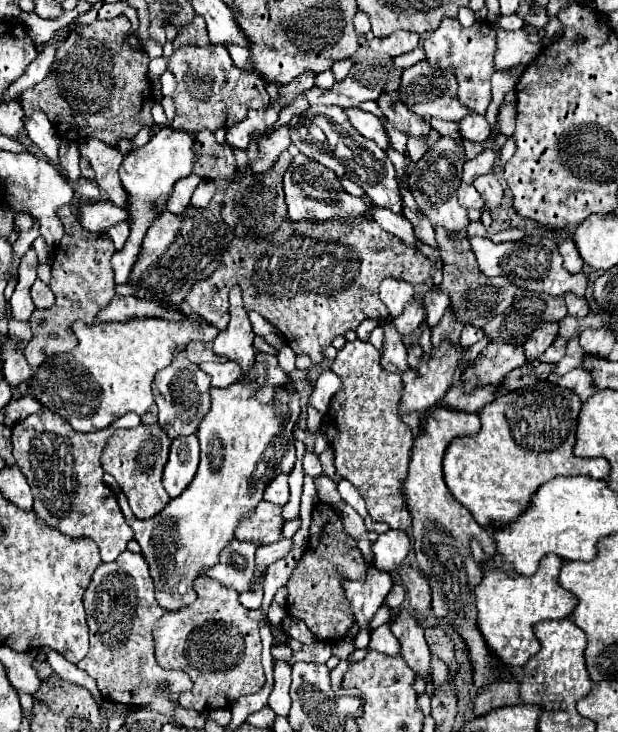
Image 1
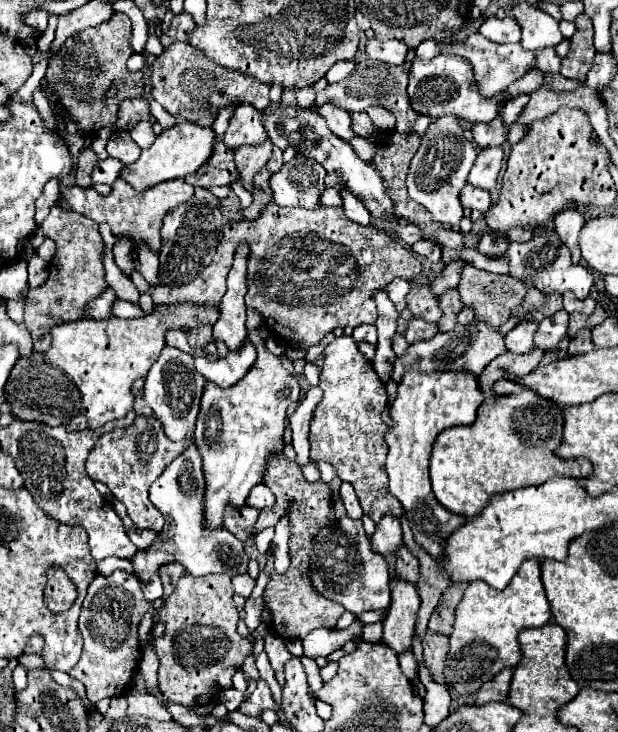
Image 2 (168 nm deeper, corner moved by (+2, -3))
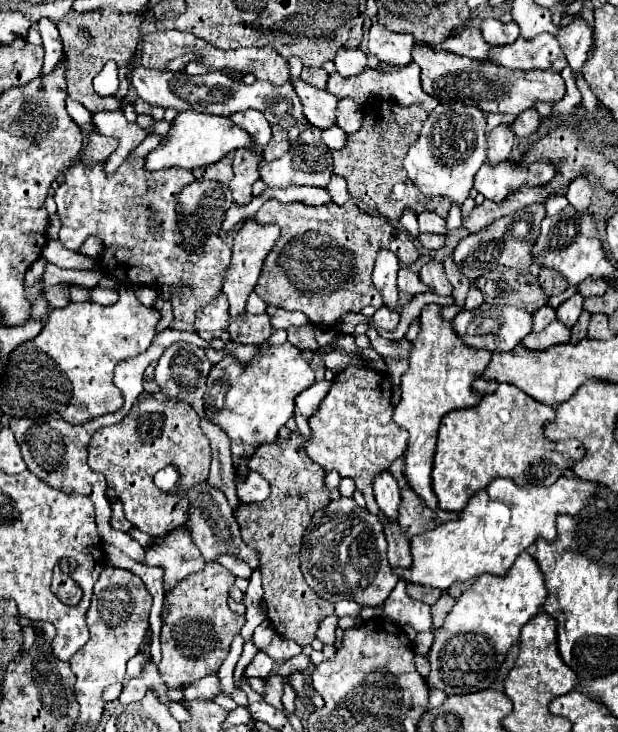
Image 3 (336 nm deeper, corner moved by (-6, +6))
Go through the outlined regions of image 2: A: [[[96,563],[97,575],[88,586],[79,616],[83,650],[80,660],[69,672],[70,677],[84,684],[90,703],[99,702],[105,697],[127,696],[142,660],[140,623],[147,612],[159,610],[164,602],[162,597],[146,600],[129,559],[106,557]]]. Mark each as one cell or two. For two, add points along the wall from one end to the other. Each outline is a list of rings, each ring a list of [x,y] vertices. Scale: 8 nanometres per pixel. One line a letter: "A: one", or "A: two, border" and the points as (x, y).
A: two, border (97, 573), (107, 575), (114, 570), (123, 569), (133, 575)

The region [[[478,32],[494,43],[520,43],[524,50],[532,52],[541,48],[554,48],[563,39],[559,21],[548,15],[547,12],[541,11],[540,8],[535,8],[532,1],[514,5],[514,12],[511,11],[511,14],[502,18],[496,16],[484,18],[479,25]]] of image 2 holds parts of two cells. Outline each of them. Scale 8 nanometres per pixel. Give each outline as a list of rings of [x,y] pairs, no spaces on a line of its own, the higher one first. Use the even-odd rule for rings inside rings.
[[[532,1],[514,5],[513,18],[516,18],[521,29],[521,41],[524,50],[535,52],[537,49],[554,48],[563,39],[559,21],[535,8]]]
[[[511,14],[502,18],[496,16],[484,18],[478,32],[494,43],[519,43],[521,41],[520,24]]]

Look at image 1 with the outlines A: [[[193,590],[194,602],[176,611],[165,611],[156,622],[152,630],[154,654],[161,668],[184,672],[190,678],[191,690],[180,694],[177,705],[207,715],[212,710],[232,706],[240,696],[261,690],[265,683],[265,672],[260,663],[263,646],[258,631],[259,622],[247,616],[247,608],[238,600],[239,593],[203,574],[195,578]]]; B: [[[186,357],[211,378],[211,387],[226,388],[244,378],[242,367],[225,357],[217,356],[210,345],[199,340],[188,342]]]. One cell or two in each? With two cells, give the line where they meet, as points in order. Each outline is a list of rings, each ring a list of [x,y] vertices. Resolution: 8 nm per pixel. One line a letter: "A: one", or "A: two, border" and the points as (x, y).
A: one
B: two, border (225, 360), (220, 362), (202, 361), (198, 365)

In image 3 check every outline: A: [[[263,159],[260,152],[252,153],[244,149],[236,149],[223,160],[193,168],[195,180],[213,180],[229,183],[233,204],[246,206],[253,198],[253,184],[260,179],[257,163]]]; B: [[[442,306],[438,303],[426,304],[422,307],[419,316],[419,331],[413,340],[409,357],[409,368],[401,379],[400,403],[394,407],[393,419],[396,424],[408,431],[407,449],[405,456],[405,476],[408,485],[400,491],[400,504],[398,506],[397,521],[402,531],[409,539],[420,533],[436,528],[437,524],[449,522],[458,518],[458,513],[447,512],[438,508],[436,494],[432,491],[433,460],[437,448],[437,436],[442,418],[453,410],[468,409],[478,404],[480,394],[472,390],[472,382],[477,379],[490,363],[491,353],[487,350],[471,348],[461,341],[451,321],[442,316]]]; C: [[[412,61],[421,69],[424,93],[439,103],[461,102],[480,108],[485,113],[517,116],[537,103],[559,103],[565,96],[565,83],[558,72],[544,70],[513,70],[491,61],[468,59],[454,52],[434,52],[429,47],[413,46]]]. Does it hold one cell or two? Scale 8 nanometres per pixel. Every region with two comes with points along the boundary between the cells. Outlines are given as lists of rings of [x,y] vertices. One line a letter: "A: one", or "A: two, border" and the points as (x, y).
A: two, border (232, 154), (232, 177), (230, 182)
B: two, border (408, 484), (435, 511), (434, 522), (436, 524)
C: one

